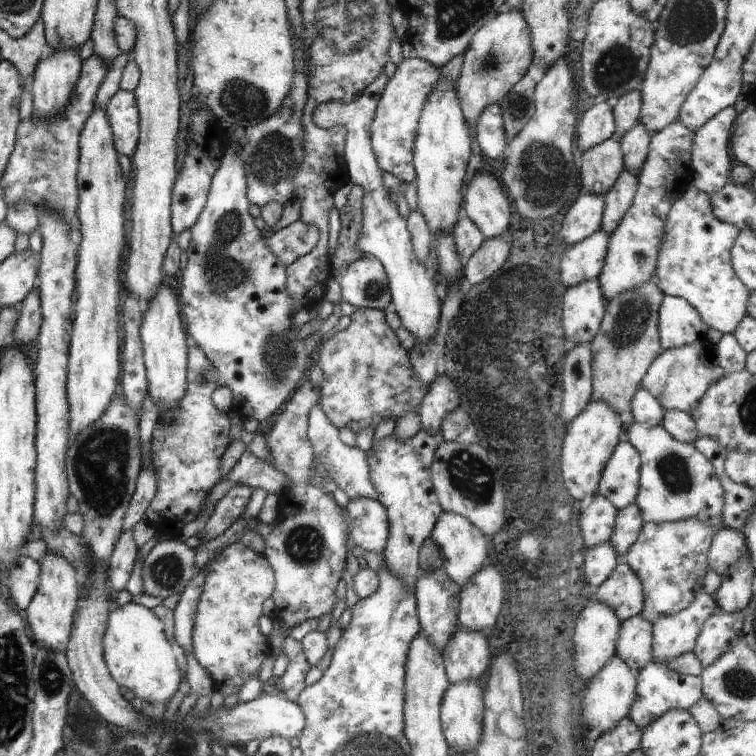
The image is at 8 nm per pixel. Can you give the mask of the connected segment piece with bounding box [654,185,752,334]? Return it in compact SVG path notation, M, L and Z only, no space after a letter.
M690 185L664 220L664 242L656 258L654 280L662 293L690 302L705 324L723 334L733 334L748 315L748 300L752 294L736 275L730 261L730 250L738 234L740 232L732 224L714 216L708 196Z

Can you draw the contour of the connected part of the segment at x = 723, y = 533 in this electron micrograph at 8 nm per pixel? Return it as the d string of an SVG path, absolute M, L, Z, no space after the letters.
M722 528L713 536L713 540L708 550L707 562L709 568L716 570L718 574L724 575L732 564L736 564L742 556L749 554L745 538L730 530L730 528Z

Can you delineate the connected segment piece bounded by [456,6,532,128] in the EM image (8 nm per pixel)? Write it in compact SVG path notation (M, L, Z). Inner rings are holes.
M504 6L492 22L488 22L476 32L463 54L464 62L460 78L456 82L456 95L466 124L474 128L480 114L490 104L499 103L532 66L530 28L524 22L521 10L508 10Z

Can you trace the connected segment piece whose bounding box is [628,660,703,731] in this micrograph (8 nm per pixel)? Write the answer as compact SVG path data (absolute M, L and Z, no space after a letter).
M650 660L642 670L636 672L636 700L632 702L629 718L642 731L650 722L660 718L666 710L689 710L702 695L702 682L698 675L682 675L668 668L668 661Z

